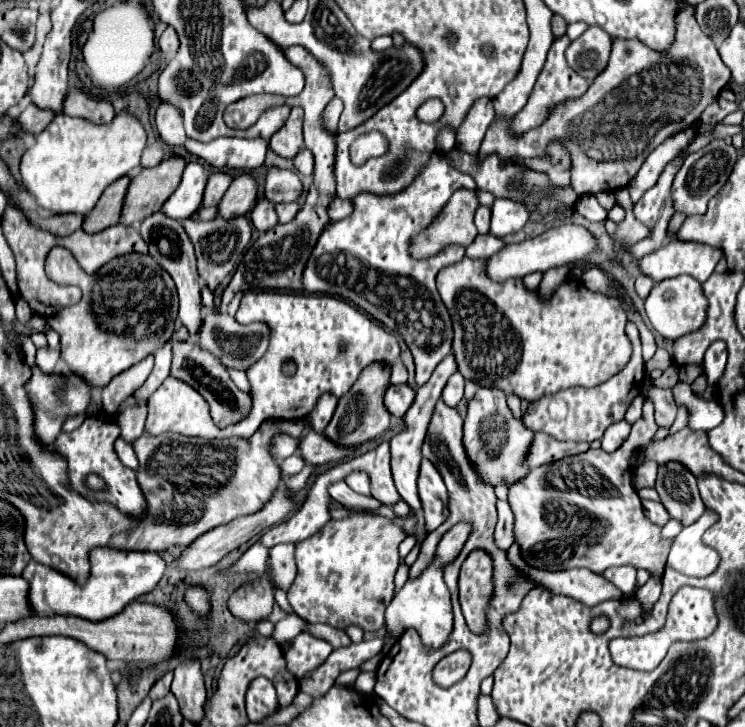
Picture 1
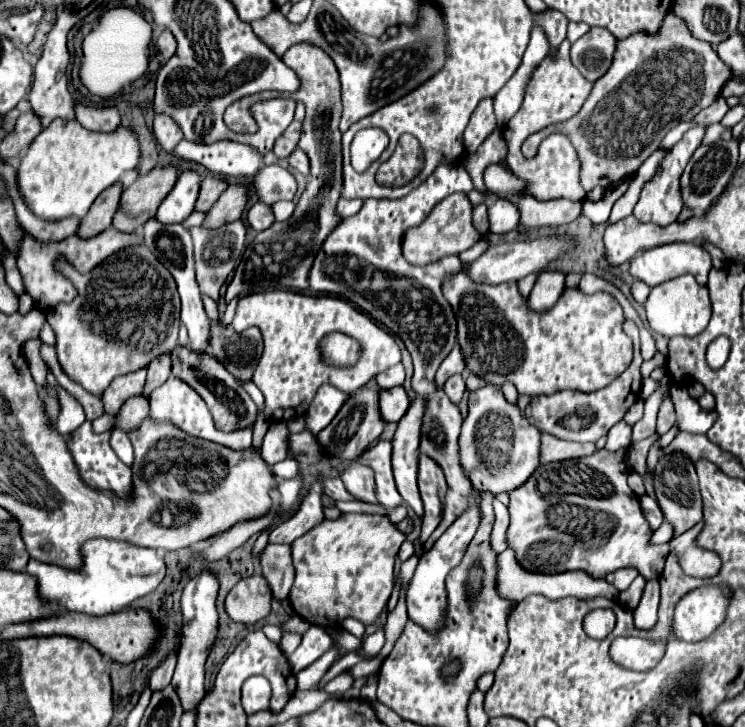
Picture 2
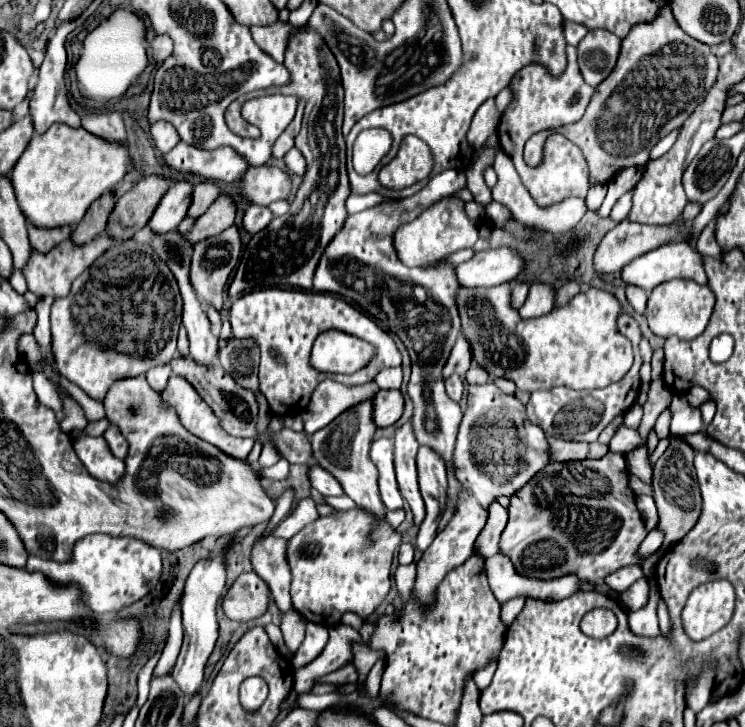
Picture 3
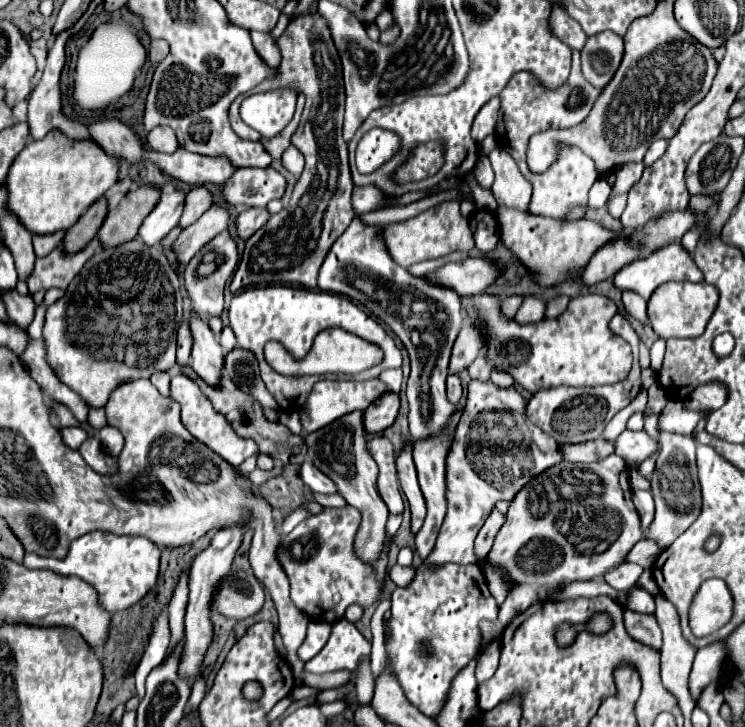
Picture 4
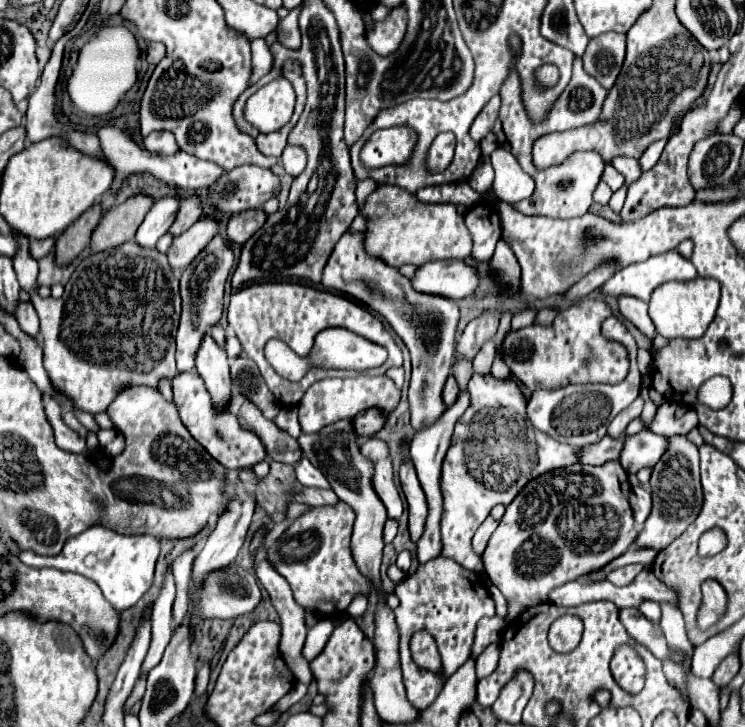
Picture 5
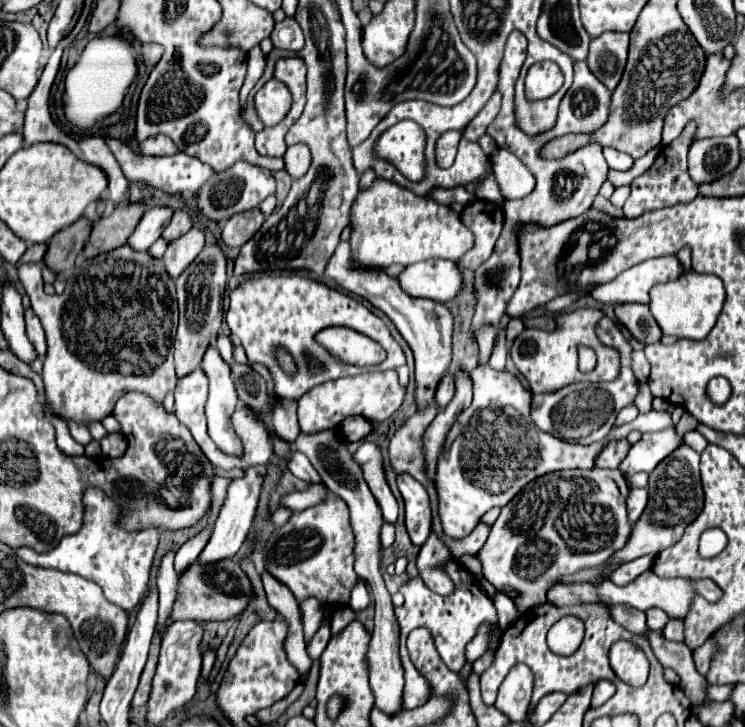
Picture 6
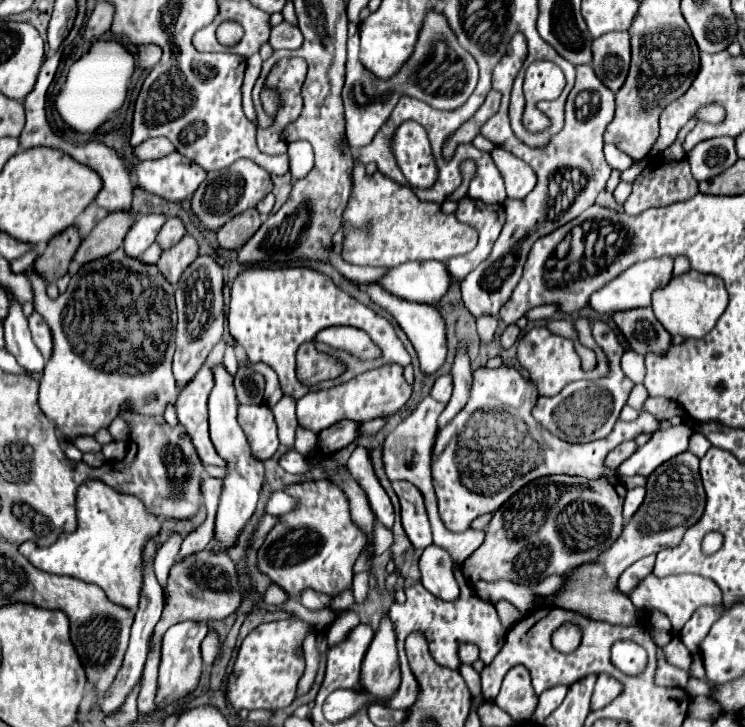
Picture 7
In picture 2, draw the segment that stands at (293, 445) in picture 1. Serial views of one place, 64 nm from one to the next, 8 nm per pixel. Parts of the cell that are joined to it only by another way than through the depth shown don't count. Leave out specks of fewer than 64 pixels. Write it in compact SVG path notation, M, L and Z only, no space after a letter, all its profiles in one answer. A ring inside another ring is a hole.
M271 421L263 438L261 456L270 466L288 456L288 430L285 421Z

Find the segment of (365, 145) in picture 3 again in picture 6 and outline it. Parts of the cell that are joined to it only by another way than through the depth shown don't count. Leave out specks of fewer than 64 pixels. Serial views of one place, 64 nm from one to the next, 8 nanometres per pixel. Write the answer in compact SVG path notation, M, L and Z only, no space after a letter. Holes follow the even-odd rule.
M404 120L376 140L372 156L394 164L410 180L420 180L424 174L424 130L416 122Z

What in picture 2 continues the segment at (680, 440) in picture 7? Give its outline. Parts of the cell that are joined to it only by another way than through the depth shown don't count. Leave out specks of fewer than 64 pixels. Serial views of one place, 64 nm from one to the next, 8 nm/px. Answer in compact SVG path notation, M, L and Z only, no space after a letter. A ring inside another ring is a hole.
M622 420L620 424L614 424L614 426L610 428L610 432L608 432L606 450L614 452L614 450L618 450L618 448L628 448L630 442L632 442L630 434L632 434L632 430L630 430L630 426L628 426L624 420Z

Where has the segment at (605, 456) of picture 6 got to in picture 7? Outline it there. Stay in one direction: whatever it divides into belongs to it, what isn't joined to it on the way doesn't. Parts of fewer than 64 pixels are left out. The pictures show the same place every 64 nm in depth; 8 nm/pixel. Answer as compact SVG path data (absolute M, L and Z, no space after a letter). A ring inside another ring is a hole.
M630 440L630 442L624 442L624 444L618 444L612 452L608 452L608 456L606 456L606 464L608 464L608 468L612 468L612 470L616 470L632 452L636 450L636 444Z

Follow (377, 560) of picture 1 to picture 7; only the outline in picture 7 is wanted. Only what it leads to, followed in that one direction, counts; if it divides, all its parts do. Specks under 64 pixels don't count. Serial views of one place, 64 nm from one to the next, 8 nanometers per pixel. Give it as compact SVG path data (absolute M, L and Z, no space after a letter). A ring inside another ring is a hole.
M324 478L292 484L284 488L284 492L298 498L300 506L280 516L280 522L268 532L258 550L260 572L268 574L268 578L282 586L294 600L300 600L308 588L332 598L342 594L352 586L354 540L358 540L358 528L350 520L346 496Z

